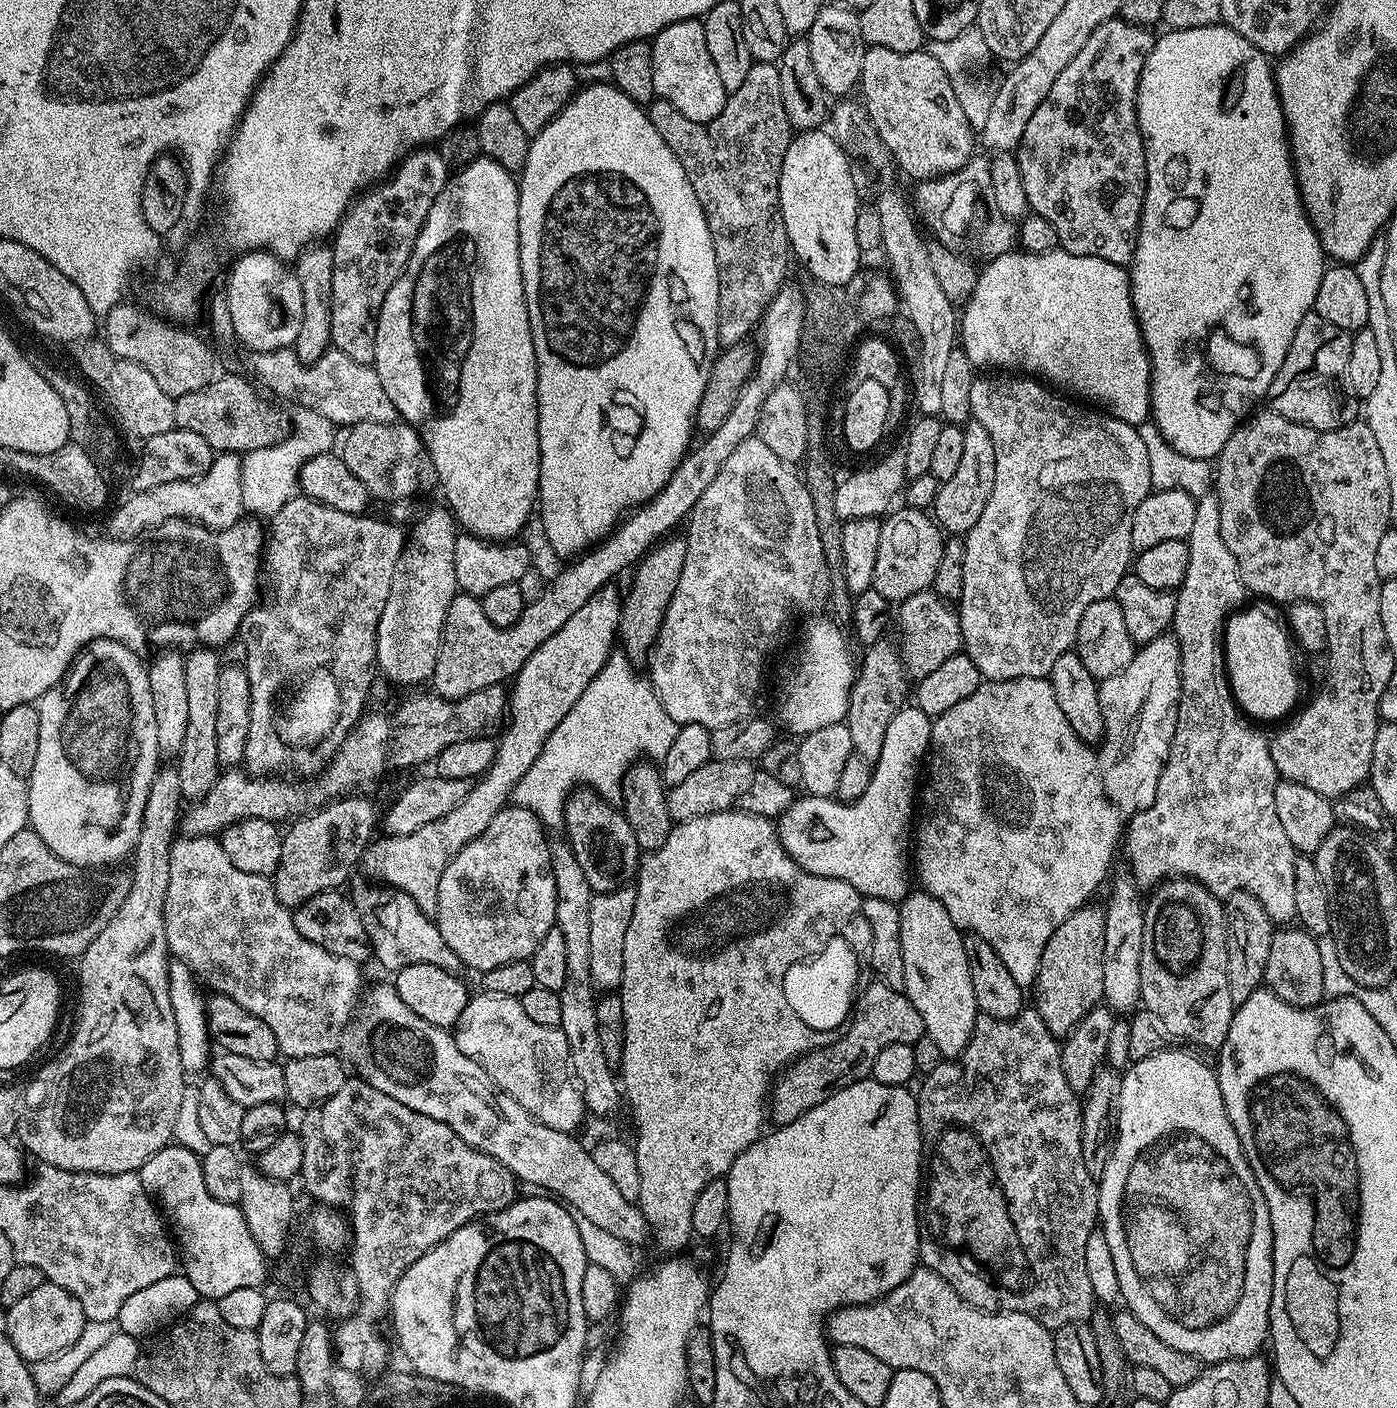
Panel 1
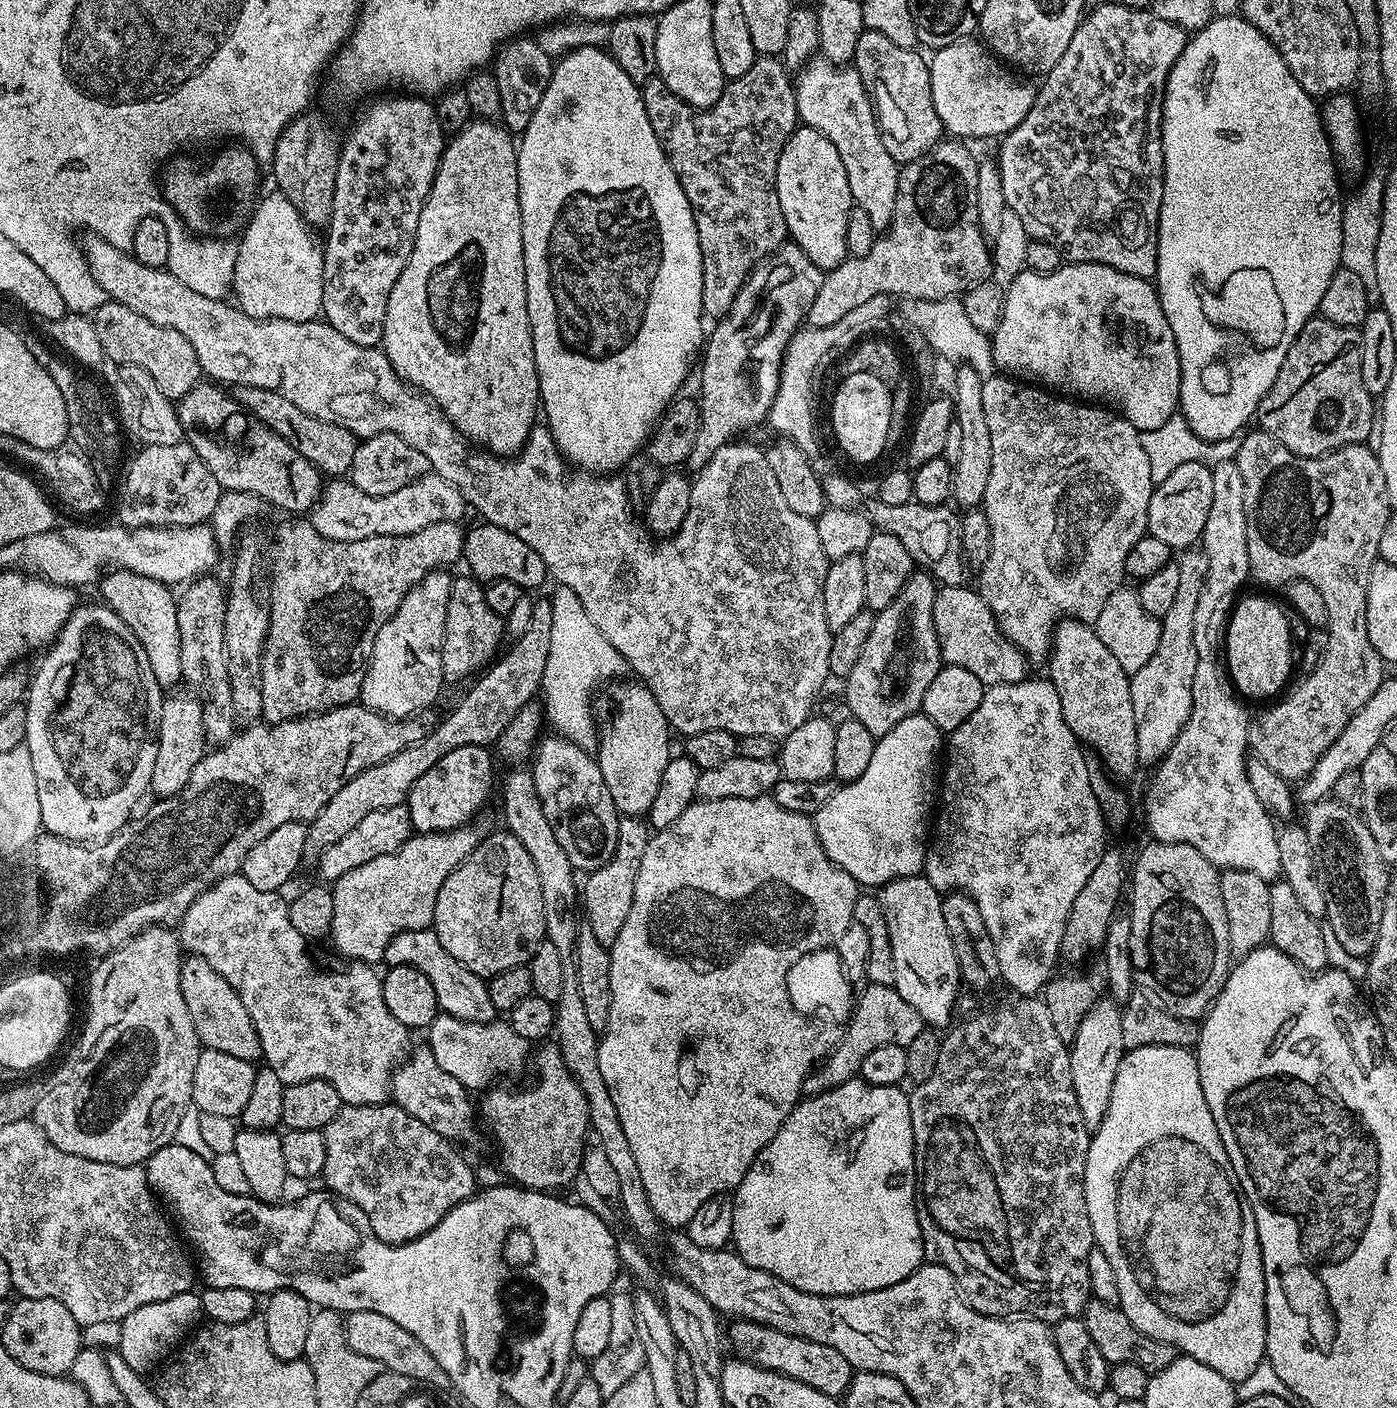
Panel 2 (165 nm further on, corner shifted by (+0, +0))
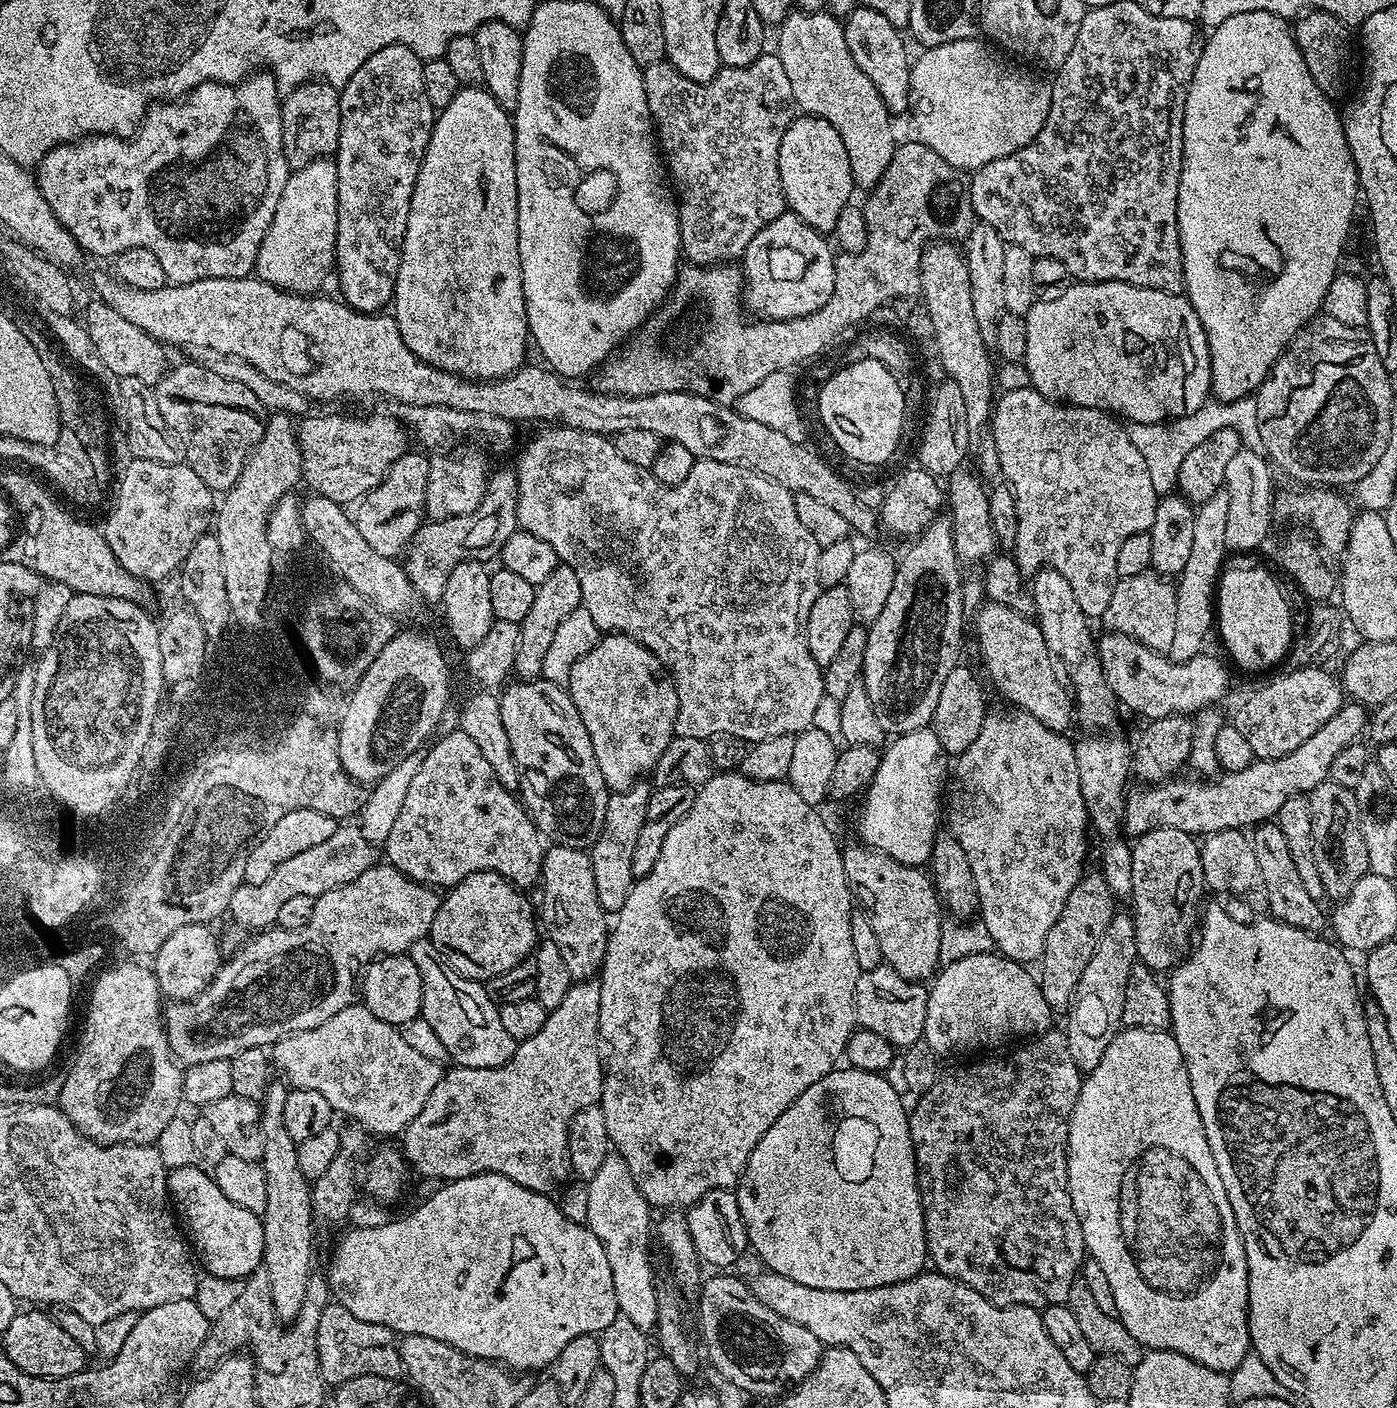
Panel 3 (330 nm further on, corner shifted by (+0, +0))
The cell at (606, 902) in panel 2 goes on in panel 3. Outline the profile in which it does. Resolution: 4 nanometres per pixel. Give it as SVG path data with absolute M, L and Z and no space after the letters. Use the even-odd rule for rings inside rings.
M641 782L625 792L611 793L606 802L606 822L602 822L602 834L598 834L590 849L598 902L605 913L615 914L626 906L626 898L630 898L630 890L638 879L634 874L634 850L638 847L638 833L646 822L646 806L650 806L653 791L651 783Z

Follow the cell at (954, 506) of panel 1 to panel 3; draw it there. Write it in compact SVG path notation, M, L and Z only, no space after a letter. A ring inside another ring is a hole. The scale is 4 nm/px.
M937 242L929 244L922 254L920 263L920 290L922 301L928 307L926 319L932 330L932 340L940 355L943 375L958 382L962 402L966 409L968 443L981 443L980 435L985 435L992 419L994 407L994 364L988 357L989 345L985 344L974 318L974 301L970 294L970 270L964 261L963 251L955 243Z

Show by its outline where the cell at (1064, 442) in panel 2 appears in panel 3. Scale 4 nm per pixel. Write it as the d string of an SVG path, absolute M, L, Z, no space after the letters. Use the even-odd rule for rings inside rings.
M1029 387L999 393L992 409L990 443L996 447L1003 483L1011 488L1018 506L1018 530L1016 531L1016 543L1014 545L1014 559L1020 567L1020 571L1024 573L1025 577L1032 578L1042 568L1056 568L1070 582L1071 589L1074 590L1075 597L1078 598L1078 604L1086 616L1089 618L1103 617L1106 606L1110 606L1110 594L1114 594L1114 586L1118 579L1116 574L1118 549L1122 547L1122 542L1126 542L1126 538L1130 538L1130 534L1146 532L1151 528L1158 503L1158 494L1154 490L1154 482L1150 482L1150 470L1146 470L1146 458L1142 458L1142 453L1134 446L1134 442L1130 442L1127 427L1117 417L1102 410L1078 408L1063 402L1047 400L1035 388Z

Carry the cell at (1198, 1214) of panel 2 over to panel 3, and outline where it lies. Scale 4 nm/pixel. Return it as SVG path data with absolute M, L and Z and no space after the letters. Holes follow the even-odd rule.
M1124 1028L1116 1035L1114 1042L1110 1042L1106 1054L1102 1054L1102 1062L1098 1062L1096 1069L1083 1077L1080 1097L1068 1124L1068 1189L1080 1219L1087 1255L1096 1260L1106 1273L1110 1290L1114 1290L1116 1316L1124 1323L1126 1330L1130 1330L1130 1334L1134 1334L1134 1338L1138 1338L1145 1349L1177 1352L1215 1372L1232 1373L1250 1355L1252 1342L1248 1333L1248 1259L1226 1186L1222 1186L1222 1174L1218 1174L1218 1162L1214 1162L1214 1154L1194 1102L1194 1090L1190 1090L1190 1078L1182 1050L1178 1050L1178 1042L1172 1037L1171 1031ZM1235 1264L1236 1276L1228 1272Z

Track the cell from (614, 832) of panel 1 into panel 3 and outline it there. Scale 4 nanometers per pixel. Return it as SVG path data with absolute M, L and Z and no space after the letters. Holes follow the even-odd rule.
M543 678L515 683L509 683L499 693L498 699L502 710L502 726L506 726L510 750L514 750L514 762L520 771L519 799L537 829L552 844L591 849L598 834L602 834L602 822L606 822L606 802L610 793L602 778L602 770L598 770L598 758L594 758L590 734L586 734L586 726L582 726L582 718L574 702L561 685L552 684Z

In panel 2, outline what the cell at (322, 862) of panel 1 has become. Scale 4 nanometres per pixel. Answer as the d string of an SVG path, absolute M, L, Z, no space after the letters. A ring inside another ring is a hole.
M537 599L532 606L530 626L526 626L524 633L511 641L512 649L487 665L471 681L472 689L461 698L460 705L429 736L428 733L421 735L418 742L386 758L386 762L370 766L350 778L350 782L346 782L346 786L342 786L342 790L338 790L338 794L334 794L334 798L330 798L330 802L326 802L323 810L308 824L305 857L319 857L320 853L334 846L338 838L354 830L354 826L358 826L366 814L405 803L414 782L418 782L418 778L422 778L422 774L426 774L426 770L430 770L438 758L446 758L450 750L458 750L458 746L488 748L495 745L506 726L514 722L514 714L518 714L518 710L531 703L539 693L542 674L546 674L546 658L550 654L553 619L551 599Z

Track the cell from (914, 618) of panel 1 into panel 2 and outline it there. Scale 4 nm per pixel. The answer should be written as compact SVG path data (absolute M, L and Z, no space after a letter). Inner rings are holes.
M941 587L934 598L934 630L940 643L940 659L944 664L962 666L986 686L1017 684L1029 675L1030 665L1024 655L1000 633L996 619L975 587Z

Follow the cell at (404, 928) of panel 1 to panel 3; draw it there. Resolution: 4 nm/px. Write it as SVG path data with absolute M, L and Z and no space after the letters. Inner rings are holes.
M430 938L414 942L410 950L414 966L418 966L418 974L422 974L422 1006L420 1016L434 1026L434 1034L438 1034L438 1040L442 1042L447 1059L453 1065L461 1068L493 1068L502 1066L512 1055L517 1046L517 1041L506 1034L502 1026L502 1018L498 1005L488 997L487 987L479 980L468 980L462 974L458 974L448 965L448 958L434 946Z

